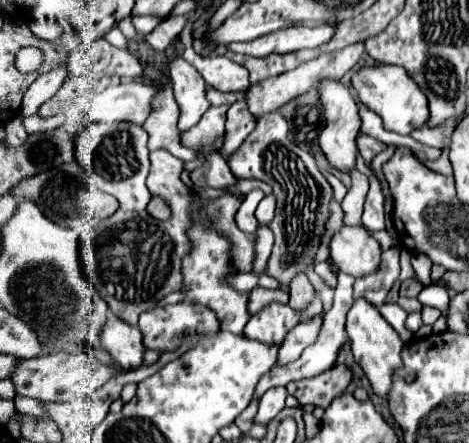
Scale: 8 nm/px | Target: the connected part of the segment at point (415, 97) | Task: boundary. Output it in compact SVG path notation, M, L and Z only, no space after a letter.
M382 63L364 65L354 73L352 87L358 95L358 101L366 105L370 111L374 111L376 115L380 115L384 121L384 129L388 131L408 135L410 131L422 127L424 121L428 119L426 95L420 91L420 87L412 81L412 77L402 67L382 65Z

